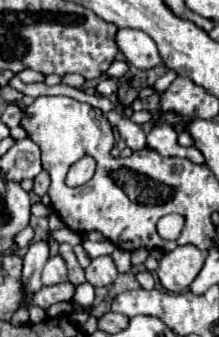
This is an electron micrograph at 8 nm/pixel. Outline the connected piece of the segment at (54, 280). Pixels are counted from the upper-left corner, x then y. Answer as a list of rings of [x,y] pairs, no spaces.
[[[55,255],[43,269],[43,285],[57,285],[63,281],[67,281],[67,265],[59,255]]]

